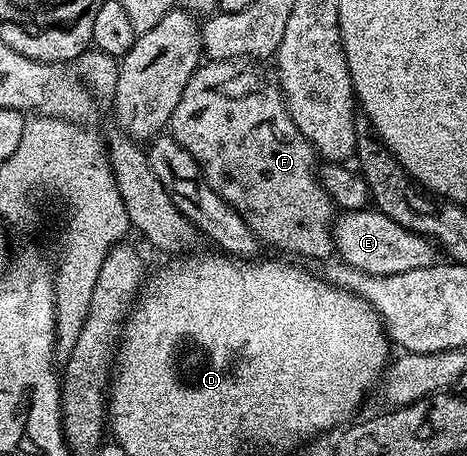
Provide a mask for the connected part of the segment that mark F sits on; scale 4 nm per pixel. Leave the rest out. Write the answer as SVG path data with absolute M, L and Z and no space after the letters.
M255 59L208 60L206 63L200 64L189 79L189 83L185 83L185 91L181 91L181 100L177 103L177 108L174 109L171 116L170 136L174 137L177 143L181 143L181 147L185 147L185 151L189 151L189 155L193 155L193 159L201 167L203 178L209 183L209 187L213 187L213 191L217 191L217 195L221 195L221 199L225 199L239 212L241 219L245 219L247 226L255 232L255 236L259 238L264 246L272 245L273 248L280 249L283 252L280 254L290 255L295 259L303 259L299 257L327 256L327 258L330 258L335 247L333 218L336 216L337 206L331 201L331 197L325 191L325 187L321 187L317 172L315 149L305 139L305 135L301 135L301 131L297 131L297 123L293 123L293 119L289 115L283 92L280 91L276 78L274 76L266 77L263 74L262 67L259 65L262 64Z

